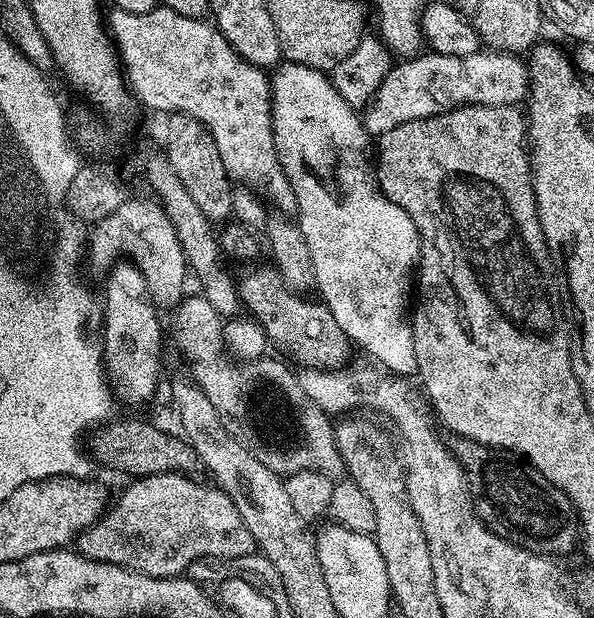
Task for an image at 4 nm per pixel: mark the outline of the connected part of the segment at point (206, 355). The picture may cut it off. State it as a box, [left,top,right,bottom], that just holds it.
[172,296,344,476]

